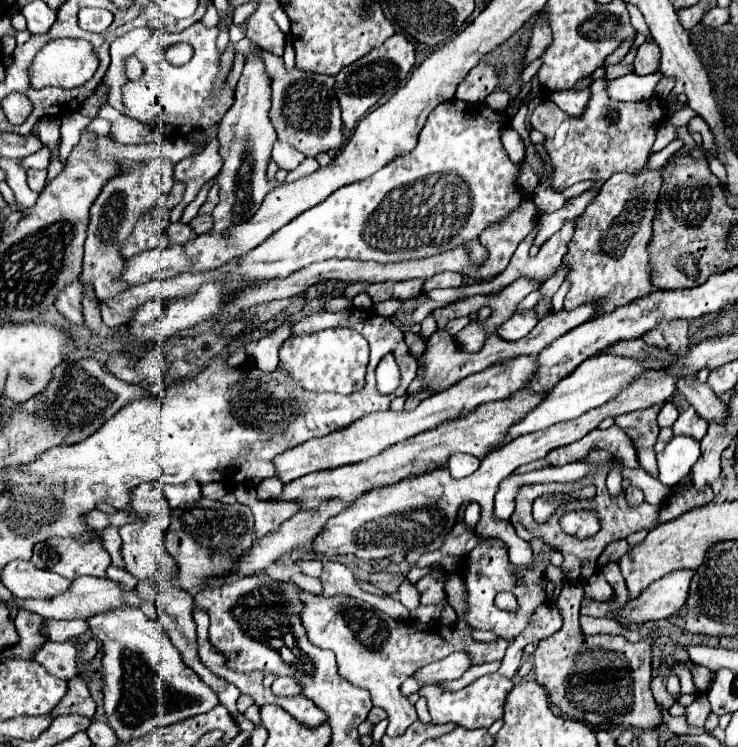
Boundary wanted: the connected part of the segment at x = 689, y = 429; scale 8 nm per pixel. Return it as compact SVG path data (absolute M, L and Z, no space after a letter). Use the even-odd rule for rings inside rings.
M688 407L672 425L674 429L674 437L676 435L686 435L686 437L694 437L696 441L702 441L702 437L706 435L708 425L704 423L704 419L700 419L694 411L694 407Z

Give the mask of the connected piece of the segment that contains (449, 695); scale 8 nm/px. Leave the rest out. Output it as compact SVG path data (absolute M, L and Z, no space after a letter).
M490 673L460 691L440 691L438 685L428 685L420 689L420 695L428 699L428 709L432 723L456 723L466 729L482 729L490 727L496 719L502 717L502 705L506 695L510 693L512 683L504 679L500 673Z

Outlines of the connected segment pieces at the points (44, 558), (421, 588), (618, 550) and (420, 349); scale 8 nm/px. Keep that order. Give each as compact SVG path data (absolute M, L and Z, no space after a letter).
M50 537L38 545L34 545L32 565L54 571L70 581L80 575L106 575L112 559L102 545L102 539L94 537L86 543L78 539L62 539Z
M432 571L430 575L416 581L416 589L420 593L420 605L436 605L444 599L444 575Z
M626 541L610 543L610 545L604 549L604 553L598 557L598 569L602 569L602 567L604 567L606 563L610 563L610 561L618 561L618 559L622 557L622 553L626 553L626 549L630 549Z
M414 331L404 333L404 339L406 339L406 345L410 349L410 355L418 359L424 353L424 349L426 349L426 341L418 333L414 333Z

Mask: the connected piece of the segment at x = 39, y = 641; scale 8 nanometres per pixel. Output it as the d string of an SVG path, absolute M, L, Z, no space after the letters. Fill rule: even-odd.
M24 609L18 611L16 619L14 619L16 631L20 635L20 641L16 647L10 649L10 653L14 657L22 657L22 659L34 659L34 653L40 645L44 645L46 637L40 635L40 625L42 625L42 617L36 613L26 613Z

